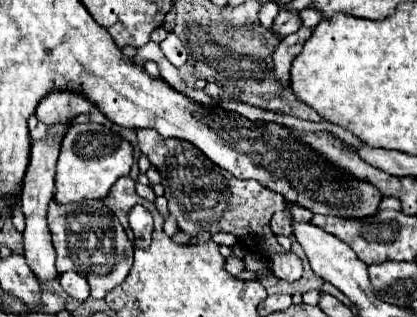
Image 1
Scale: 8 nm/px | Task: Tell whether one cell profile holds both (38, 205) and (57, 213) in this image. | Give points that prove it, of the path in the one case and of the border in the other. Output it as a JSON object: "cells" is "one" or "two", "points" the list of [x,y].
{"cells":"two","points":[[54,199],[50,202],[48,208],[47,221],[56,253],[55,265],[59,275]]}

